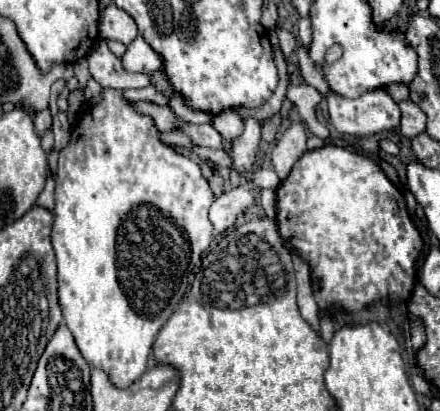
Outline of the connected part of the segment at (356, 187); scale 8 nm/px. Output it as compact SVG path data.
M323 146L323 148L317 148L317 150L309 150L295 162L291 174L285 180L281 180L275 194L277 194L277 224L279 224L281 238L283 238L287 248L297 250L299 256L303 256L311 264L311 278L313 278L313 284L315 284L313 296L315 296L315 302L321 308L319 312L339 310L339 308L343 308L347 312L359 312L359 310L363 310L363 308L367 308L375 302L409 302L411 300L413 288L417 284L415 262L419 258L419 252L423 250L423 240L421 240L421 234L417 232L415 224L409 218L403 194L389 182L385 172L379 170L379 164L375 160L371 160L369 156L363 156L363 154L355 154L355 152L341 148L341 146Z

